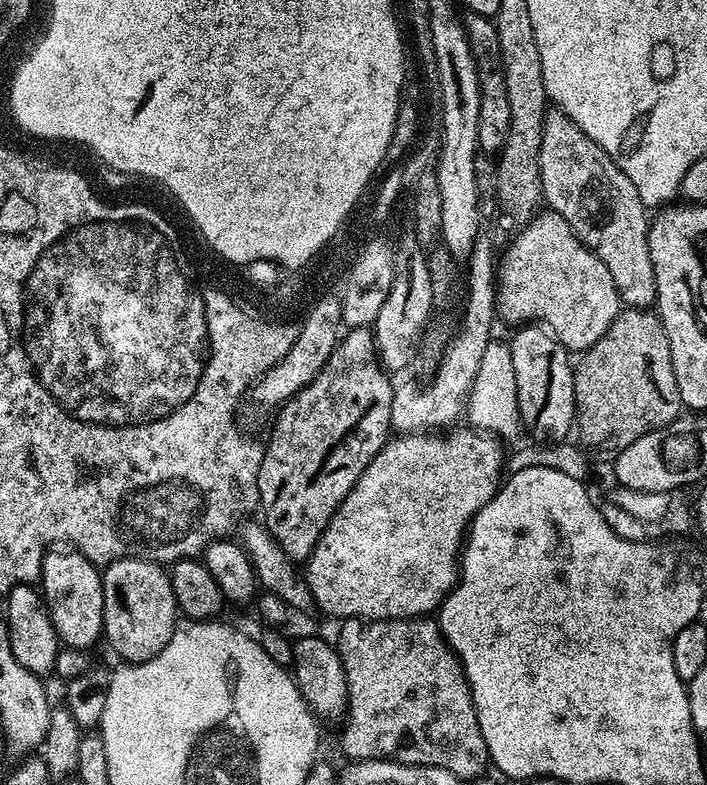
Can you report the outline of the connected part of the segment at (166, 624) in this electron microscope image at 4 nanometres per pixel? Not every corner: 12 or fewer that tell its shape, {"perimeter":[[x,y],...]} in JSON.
{"perimeter":[[123,556],[103,569],[103,639],[141,664],[178,623],[172,577]]}

